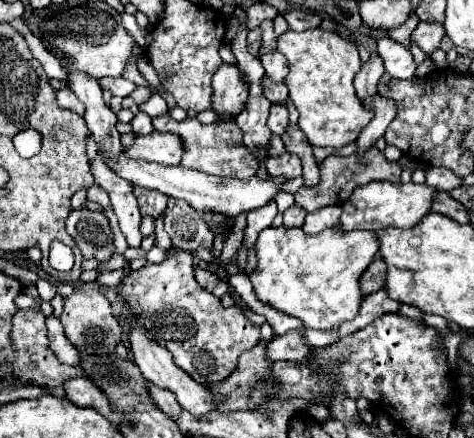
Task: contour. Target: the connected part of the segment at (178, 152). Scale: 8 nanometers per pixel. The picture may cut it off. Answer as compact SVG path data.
M153 131L143 137L135 137L133 147L125 151L131 157L139 157L151 163L161 163L161 165L179 165L185 153L183 141L179 139L179 135L159 133L159 131Z

